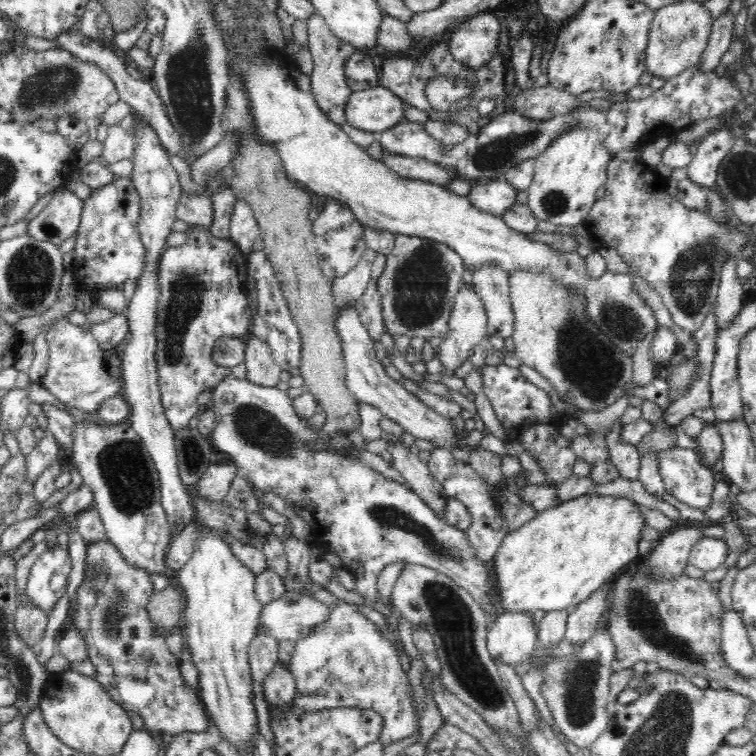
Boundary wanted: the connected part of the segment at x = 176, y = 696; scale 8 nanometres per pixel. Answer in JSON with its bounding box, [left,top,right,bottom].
[67,540,211,738]

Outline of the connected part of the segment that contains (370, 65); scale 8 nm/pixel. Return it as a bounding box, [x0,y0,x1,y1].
[344,50,378,91]

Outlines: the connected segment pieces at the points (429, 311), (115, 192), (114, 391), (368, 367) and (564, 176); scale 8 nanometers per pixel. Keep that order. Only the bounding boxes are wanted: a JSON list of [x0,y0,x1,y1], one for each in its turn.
[[377,233,464,340],[69,176,146,300],[40,317,122,414],[335,304,485,449],[527,128,613,227]]

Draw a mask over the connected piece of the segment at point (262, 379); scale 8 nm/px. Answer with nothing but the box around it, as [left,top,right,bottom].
[244,334,283,387]

